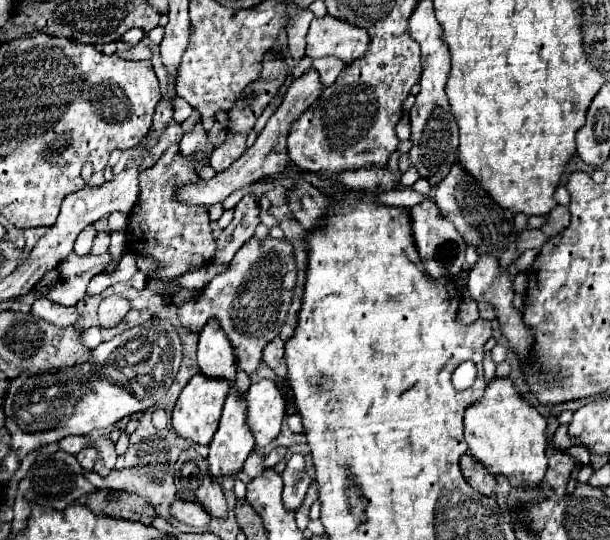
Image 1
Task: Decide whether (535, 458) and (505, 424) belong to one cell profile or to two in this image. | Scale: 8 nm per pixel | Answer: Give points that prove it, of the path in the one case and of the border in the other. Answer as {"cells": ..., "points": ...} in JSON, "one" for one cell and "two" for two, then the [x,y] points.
{"cells":"one","points":[[526,450],[507,424]]}

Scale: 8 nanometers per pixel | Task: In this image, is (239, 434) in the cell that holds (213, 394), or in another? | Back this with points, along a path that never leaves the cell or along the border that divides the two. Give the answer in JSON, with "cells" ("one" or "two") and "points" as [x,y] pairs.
{"cells":"two","points":[[208,445],[217,431],[224,401],[229,393],[230,381]]}

